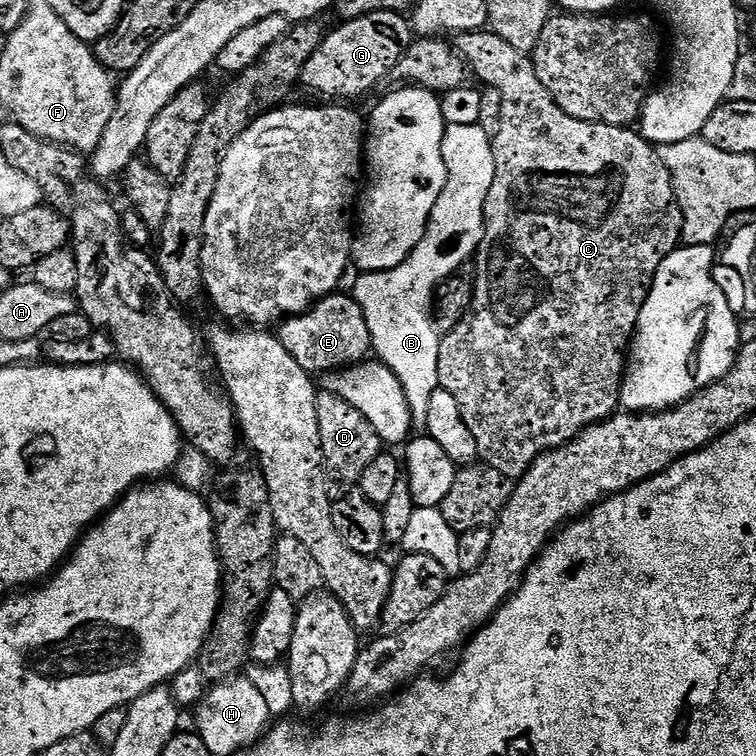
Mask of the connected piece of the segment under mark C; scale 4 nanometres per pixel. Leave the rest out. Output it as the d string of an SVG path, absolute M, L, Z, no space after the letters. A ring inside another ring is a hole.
M481 30L479 32L457 32L454 36L454 47L460 56L467 62L471 73L485 80L483 83L489 88L496 88L502 94L502 126L492 137L492 149L494 150L494 166L496 173L494 174L494 182L490 186L490 193L487 194L486 202L484 203L484 236L480 240L480 244L476 248L474 257L474 267L476 269L476 285L474 286L474 298L472 299L472 311L462 318L462 322L458 322L458 326L454 326L454 330L443 333L440 341L440 353L438 354L438 382L440 387L446 390L446 394L454 394L454 398L458 398L458 406L462 409L462 418L466 421L466 426L470 426L470 434L474 434L474 442L478 442L478 450L480 451L479 459L485 464L494 466L494 470L502 470L502 474L506 474L508 479L515 482L520 477L526 474L529 464L539 458L544 452L549 452L555 448L561 448L564 444L578 436L582 429L589 428L590 425L596 424L600 420L606 420L620 408L620 384L624 381L624 370L630 345L633 336L636 335L636 323L638 322L638 314L642 310L642 306L648 297L650 286L656 277L658 266L662 266L662 262L668 257L674 249L681 247L683 234L683 212L680 209L679 202L676 200L675 188L671 184L671 175L668 173L666 166L659 158L657 149L649 144L639 131L633 130L631 127L619 128L618 126L610 126L609 124L591 124L585 120L575 120L570 114L566 114L566 110L562 110L562 106L558 106L558 102L554 102L554 98L546 90L546 86L542 86L542 82L536 73L535 59L529 53L517 50L516 47L510 46L510 42L498 38L498 34L494 34L491 30Z

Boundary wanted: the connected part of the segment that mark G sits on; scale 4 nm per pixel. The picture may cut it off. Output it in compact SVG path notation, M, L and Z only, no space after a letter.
M375 12L359 16L353 20L343 21L336 28L325 35L322 46L314 50L314 58L306 62L302 77L303 87L308 87L310 91L317 92L320 96L337 96L337 101L352 102L355 96L364 96L376 83L387 81L388 74L393 66L406 54L406 50L412 45L414 31L411 23L401 13L398 12Z

